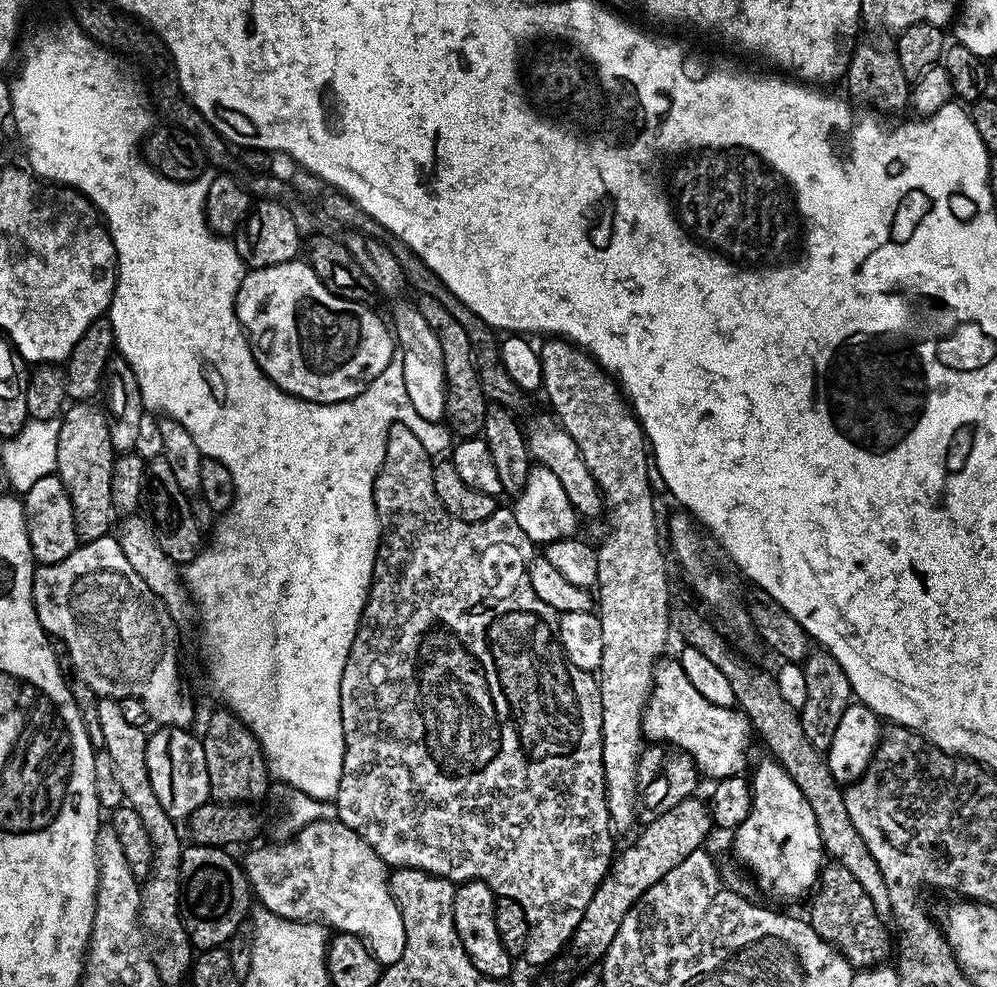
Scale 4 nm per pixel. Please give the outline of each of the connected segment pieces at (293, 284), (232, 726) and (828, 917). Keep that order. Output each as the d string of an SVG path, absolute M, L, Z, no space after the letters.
M300 258L278 266L266 266L245 271L244 281L240 283L240 289L236 291L236 317L240 319L240 325L244 328L244 334L248 338L248 345L252 348L254 358L261 370L281 390L289 392L291 396L296 396L300 400L309 400L312 404L337 404L343 400L352 400L362 390L366 390L368 384L374 382L374 378L378 378L378 374L382 374L382 370L386 370L394 358L394 333L386 323L385 317L383 320L368 304L359 304L334 294L320 281L315 270Z
M227 707L220 709L208 720L202 731L206 774L210 778L208 787L211 799L222 804L237 802L259 802L268 792L270 773L268 760L264 757L258 738L248 729L234 712Z
M838 862L825 863L820 869L816 897L812 900L812 909L806 913L812 929L827 944L838 949L848 959L853 969L863 970L883 965L892 952L892 940L888 937L885 917L870 900L870 894L862 890L858 878Z

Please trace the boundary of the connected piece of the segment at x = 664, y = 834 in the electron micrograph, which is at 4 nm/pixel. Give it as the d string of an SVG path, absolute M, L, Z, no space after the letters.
M700 798L691 800L683 800L678 802L678 806L673 808L664 808L661 816L656 816L644 829L640 832L640 837L625 850L624 853L617 855L613 859L612 866L604 876L604 881L594 890L594 898L590 898L590 906L586 906L586 914L582 914L582 922L578 922L576 933L572 935L571 947L588 948L588 952L596 958L603 957L607 952L610 942L614 942L614 934L618 934L618 926L622 922L622 918L626 918L626 914L630 910L630 906L634 906L634 902L638 902L638 898L642 898L642 894L646 890L650 890L650 886L654 886L654 882L658 882L662 878L666 878L666 874L670 874L670 870L674 870L674 866L678 866L678 862L682 862L690 854L701 851L704 839L708 836L708 831L713 831L714 821L709 805L700 801Z

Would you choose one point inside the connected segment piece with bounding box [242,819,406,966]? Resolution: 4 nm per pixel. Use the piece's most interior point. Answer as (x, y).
(325, 872)

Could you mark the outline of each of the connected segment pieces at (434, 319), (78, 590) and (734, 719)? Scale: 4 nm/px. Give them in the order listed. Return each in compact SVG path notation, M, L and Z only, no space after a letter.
M421 295L418 307L422 318L426 318L427 324L430 325L430 330L434 330L434 334L438 334L438 342L442 342L446 386L448 387L448 397L444 407L447 423L450 428L450 423L452 423L451 431L453 433L456 431L457 437L480 436L490 401L483 394L478 370L475 368L475 362L472 361L470 340L466 336L466 331L437 299Z
M115 535L81 543L70 558L62 558L62 562L57 564L39 565L32 574L32 601L44 631L68 647L72 664L84 679L81 681L97 697L118 701L142 698L142 702L146 702L149 721L166 728L188 728L191 725L196 708L184 693L184 684L180 681L178 621L171 616L154 590L142 580L138 570L130 566Z
M661 659L656 669L652 697L644 711L643 735L647 739L649 736L652 740L665 740L673 749L689 752L705 777L723 778L743 773L748 764L748 747L754 741L748 717L739 710L718 706L715 700L700 694L690 678L686 678L679 659L668 659Z

